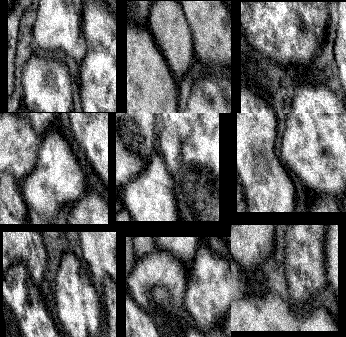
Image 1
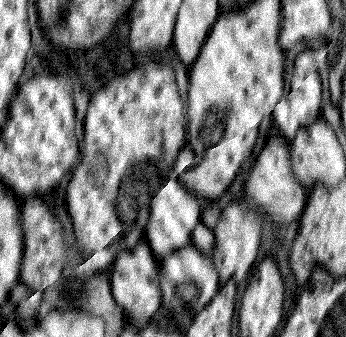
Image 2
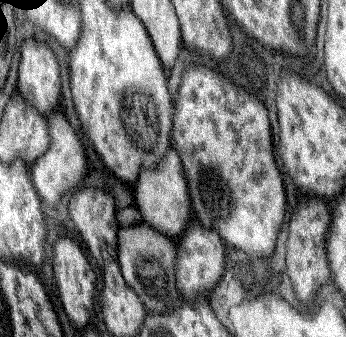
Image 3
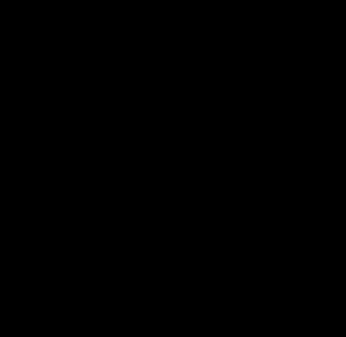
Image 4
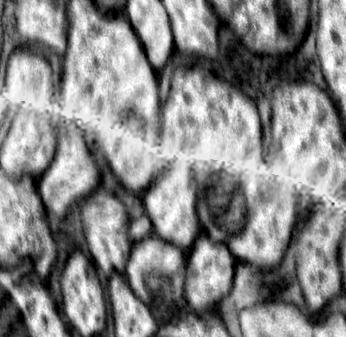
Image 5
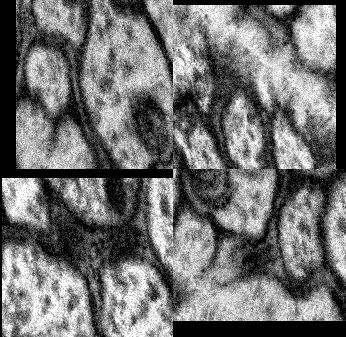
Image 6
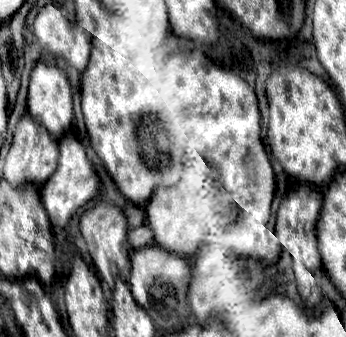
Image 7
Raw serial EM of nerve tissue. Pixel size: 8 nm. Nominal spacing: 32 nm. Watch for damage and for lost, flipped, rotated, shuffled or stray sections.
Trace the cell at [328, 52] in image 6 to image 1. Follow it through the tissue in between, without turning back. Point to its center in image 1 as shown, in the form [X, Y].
[151, 202]

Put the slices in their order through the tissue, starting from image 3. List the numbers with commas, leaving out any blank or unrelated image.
3, 7, 6, 5, 2, 1

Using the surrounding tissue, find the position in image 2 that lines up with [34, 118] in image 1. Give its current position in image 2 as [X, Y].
[294, 129]

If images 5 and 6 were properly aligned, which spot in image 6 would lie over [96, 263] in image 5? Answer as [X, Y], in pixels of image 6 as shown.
[257, 102]

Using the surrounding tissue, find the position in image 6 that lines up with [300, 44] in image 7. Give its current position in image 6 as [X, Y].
[133, 232]

